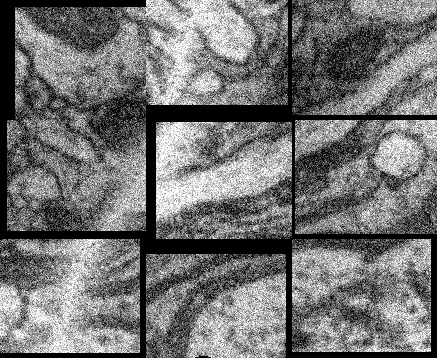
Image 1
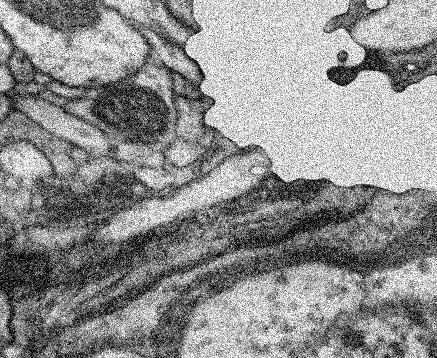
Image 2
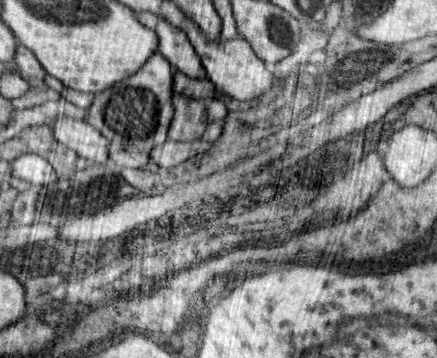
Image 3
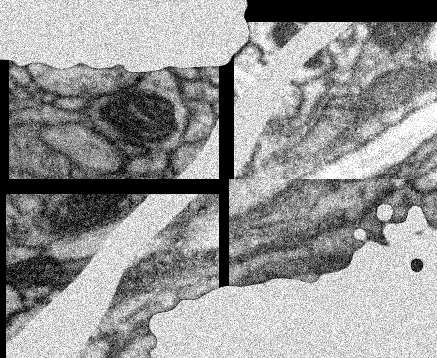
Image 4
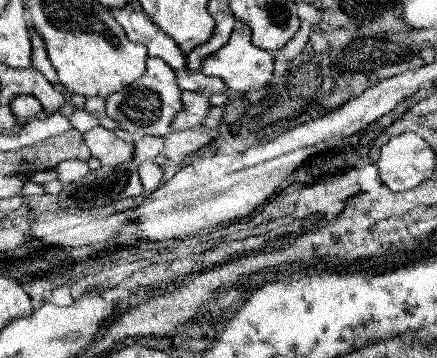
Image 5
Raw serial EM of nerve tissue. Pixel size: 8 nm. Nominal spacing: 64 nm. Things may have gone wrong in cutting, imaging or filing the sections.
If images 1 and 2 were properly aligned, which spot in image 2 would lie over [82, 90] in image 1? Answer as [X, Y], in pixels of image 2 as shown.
[66, 70]

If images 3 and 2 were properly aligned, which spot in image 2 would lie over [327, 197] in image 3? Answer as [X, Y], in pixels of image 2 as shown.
[316, 201]

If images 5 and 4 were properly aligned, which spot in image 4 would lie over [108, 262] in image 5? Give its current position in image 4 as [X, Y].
[127, 292]

